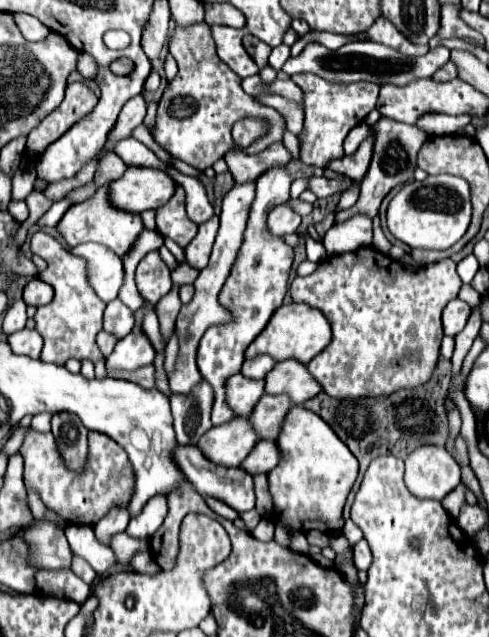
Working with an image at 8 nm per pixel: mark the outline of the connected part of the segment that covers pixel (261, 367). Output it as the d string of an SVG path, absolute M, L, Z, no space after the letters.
M257 355L257 357L247 359L247 361L243 363L241 373L243 373L247 379L265 379L265 375L273 369L273 365L275 365L273 357L269 357L269 355Z

